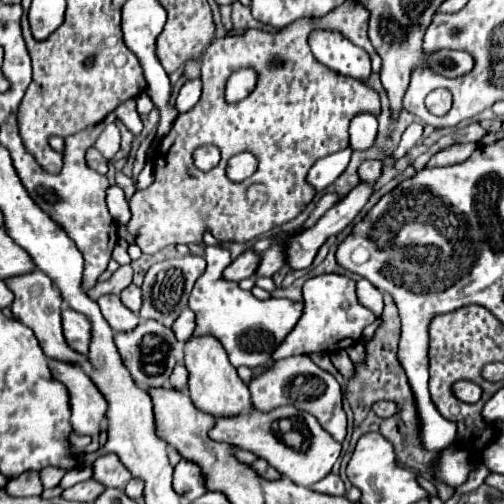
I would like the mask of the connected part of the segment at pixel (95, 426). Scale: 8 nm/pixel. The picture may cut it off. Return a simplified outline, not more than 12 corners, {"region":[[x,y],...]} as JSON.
{"region":[[54,359],[54,379],[68,387],[74,431],[104,431],[108,403],[80,365]]}

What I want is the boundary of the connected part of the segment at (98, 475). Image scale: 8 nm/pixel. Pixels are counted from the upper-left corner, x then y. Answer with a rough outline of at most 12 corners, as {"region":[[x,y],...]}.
{"region":[[116,455],[94,461],[94,479],[124,489],[132,475]]}

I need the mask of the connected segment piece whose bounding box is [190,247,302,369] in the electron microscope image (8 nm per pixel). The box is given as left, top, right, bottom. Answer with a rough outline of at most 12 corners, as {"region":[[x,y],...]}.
{"region":[[206,247],[190,295],[194,337],[216,337],[234,367],[272,357],[302,303],[258,301],[222,279],[228,249]]}

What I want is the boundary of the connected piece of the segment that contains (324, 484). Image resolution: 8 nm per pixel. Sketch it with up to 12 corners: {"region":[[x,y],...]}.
{"region":[[334,473],[314,483],[312,489],[326,495],[344,495],[344,483]]}

